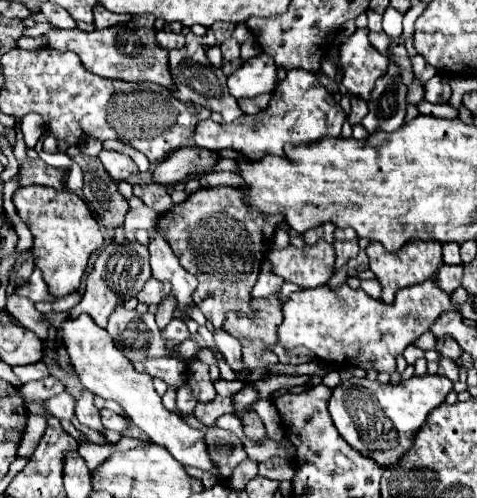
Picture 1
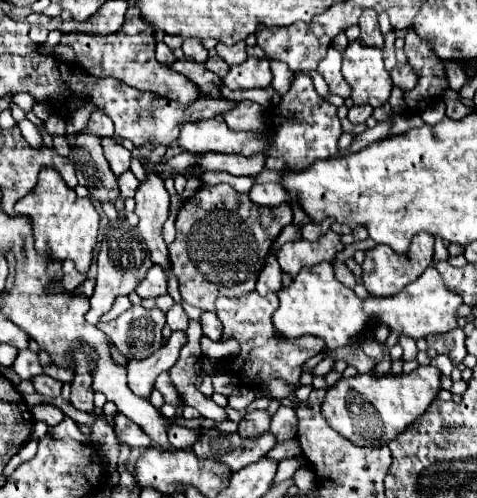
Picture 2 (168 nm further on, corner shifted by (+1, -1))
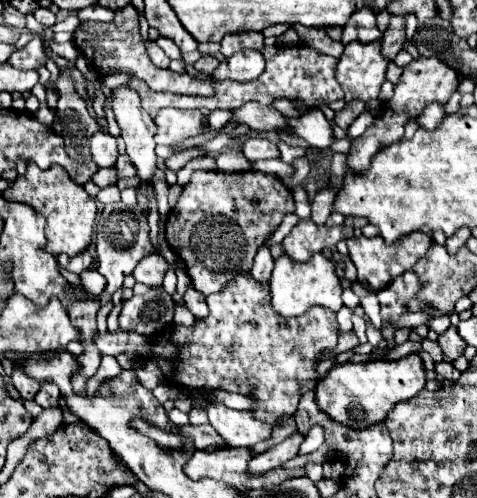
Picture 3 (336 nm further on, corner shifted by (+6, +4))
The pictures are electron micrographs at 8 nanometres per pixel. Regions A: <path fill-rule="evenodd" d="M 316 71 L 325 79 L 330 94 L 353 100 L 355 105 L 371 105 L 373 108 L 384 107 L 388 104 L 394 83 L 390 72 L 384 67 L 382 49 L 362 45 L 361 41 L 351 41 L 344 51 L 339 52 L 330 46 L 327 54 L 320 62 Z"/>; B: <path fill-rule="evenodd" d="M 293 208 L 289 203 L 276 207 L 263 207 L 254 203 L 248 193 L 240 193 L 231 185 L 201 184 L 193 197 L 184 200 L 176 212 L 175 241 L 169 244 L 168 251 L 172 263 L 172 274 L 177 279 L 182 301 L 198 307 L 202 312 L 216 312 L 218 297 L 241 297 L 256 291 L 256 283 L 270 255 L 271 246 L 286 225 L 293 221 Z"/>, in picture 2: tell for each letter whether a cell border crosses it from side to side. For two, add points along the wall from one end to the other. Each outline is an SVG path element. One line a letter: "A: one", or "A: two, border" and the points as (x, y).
A: two, border (342, 52), (341, 74), (349, 85), (350, 96)
B: one

